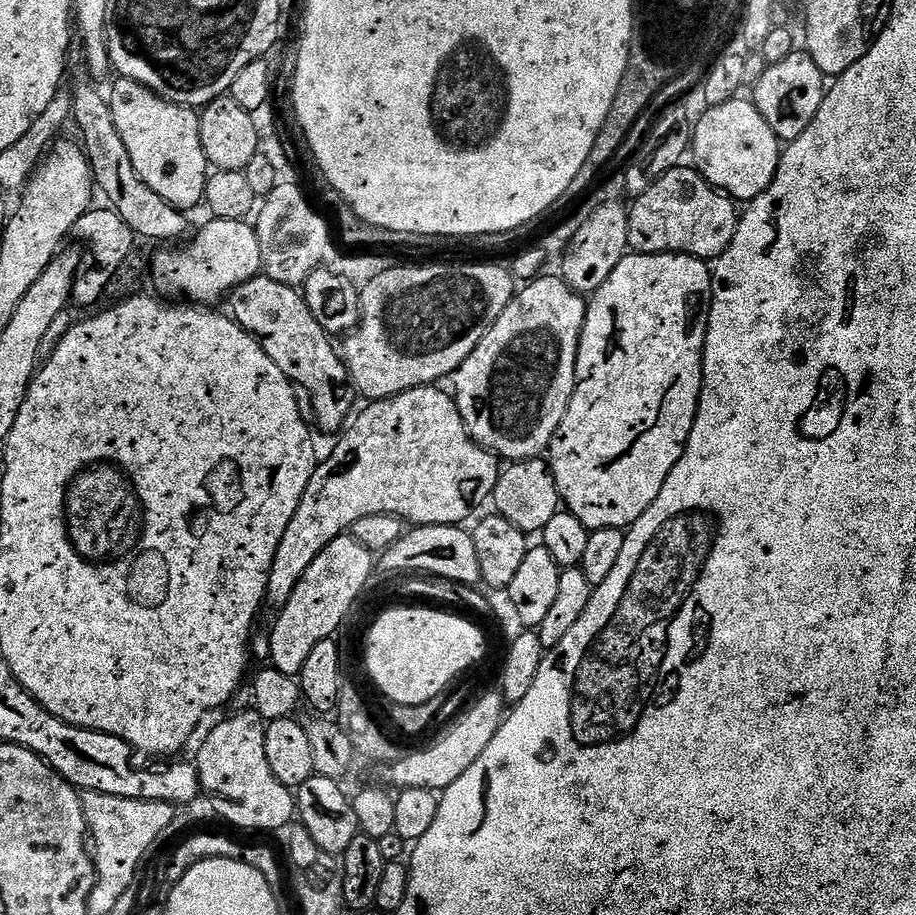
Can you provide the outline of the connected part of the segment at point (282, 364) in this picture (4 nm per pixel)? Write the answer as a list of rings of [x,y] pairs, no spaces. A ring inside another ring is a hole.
[[[261,274],[233,288],[226,303],[232,307],[230,309],[232,319],[237,320],[245,330],[260,341],[262,350],[266,350],[266,354],[274,358],[278,370],[282,370],[282,374],[286,374],[289,380],[299,385],[303,391],[304,388],[308,391],[308,396],[312,399],[312,412],[316,415],[321,430],[339,433],[353,415],[352,407],[355,406],[356,400],[358,401],[358,393],[348,373],[348,365],[344,363],[337,345],[336,348],[332,345],[333,337],[318,324],[318,319],[314,318],[310,306],[304,300],[303,291],[297,290],[290,284],[274,282],[270,277]]]

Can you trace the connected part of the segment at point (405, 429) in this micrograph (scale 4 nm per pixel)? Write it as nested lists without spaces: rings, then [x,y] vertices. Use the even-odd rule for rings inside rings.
[[[440,386],[411,388],[390,400],[371,401],[367,407],[360,417],[357,415],[343,429],[341,440],[333,446],[332,453],[317,463],[310,486],[306,486],[306,494],[302,494],[302,502],[298,502],[298,510],[294,510],[294,518],[290,518],[290,526],[286,526],[282,542],[278,542],[278,554],[274,554],[274,562],[268,571],[266,597],[273,609],[283,608],[290,594],[294,594],[294,586],[298,586],[302,574],[306,574],[310,562],[314,562],[334,538],[352,529],[354,522],[370,514],[390,514],[412,526],[460,526],[468,522],[464,520],[470,519],[472,511],[483,500],[487,501],[496,489],[502,471],[501,461],[496,453],[489,452],[472,439],[455,399],[449,393],[447,396]]]

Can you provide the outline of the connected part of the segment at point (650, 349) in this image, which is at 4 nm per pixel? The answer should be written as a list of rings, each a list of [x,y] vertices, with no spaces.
[[[659,252],[658,254],[629,254],[622,258],[622,262],[618,262],[618,266],[614,266],[614,274],[610,274],[610,278],[606,278],[606,282],[602,282],[599,290],[587,301],[588,313],[584,319],[584,329],[580,335],[580,345],[578,346],[578,358],[576,359],[576,385],[574,386],[574,394],[570,398],[570,406],[566,410],[566,414],[562,418],[562,426],[558,426],[558,430],[554,434],[554,438],[550,442],[546,459],[552,473],[554,474],[554,482],[558,486],[558,494],[562,501],[563,507],[574,514],[574,518],[578,518],[578,522],[582,522],[582,526],[586,526],[589,532],[597,532],[598,530],[606,530],[607,528],[631,528],[634,522],[638,522],[638,518],[642,518],[642,514],[646,514],[646,510],[650,510],[650,506],[658,498],[658,494],[662,494],[662,486],[666,486],[666,478],[670,478],[670,470],[674,470],[674,466],[678,466],[678,458],[682,458],[686,442],[690,438],[690,430],[694,426],[694,418],[696,417],[696,407],[700,401],[700,391],[704,385],[704,339],[708,333],[708,305],[712,294],[712,270],[705,261],[699,260],[697,256],[686,256],[682,252]]]

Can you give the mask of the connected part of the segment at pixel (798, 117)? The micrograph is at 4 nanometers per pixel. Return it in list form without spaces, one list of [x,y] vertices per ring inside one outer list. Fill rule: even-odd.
[[[795,50],[782,62],[767,65],[754,82],[756,89],[750,93],[750,99],[756,105],[758,114],[770,122],[770,130],[774,130],[782,142],[798,138],[798,134],[802,134],[802,130],[814,122],[814,114],[818,114],[818,106],[822,106],[826,95],[825,74],[818,70],[814,58],[804,50]]]

